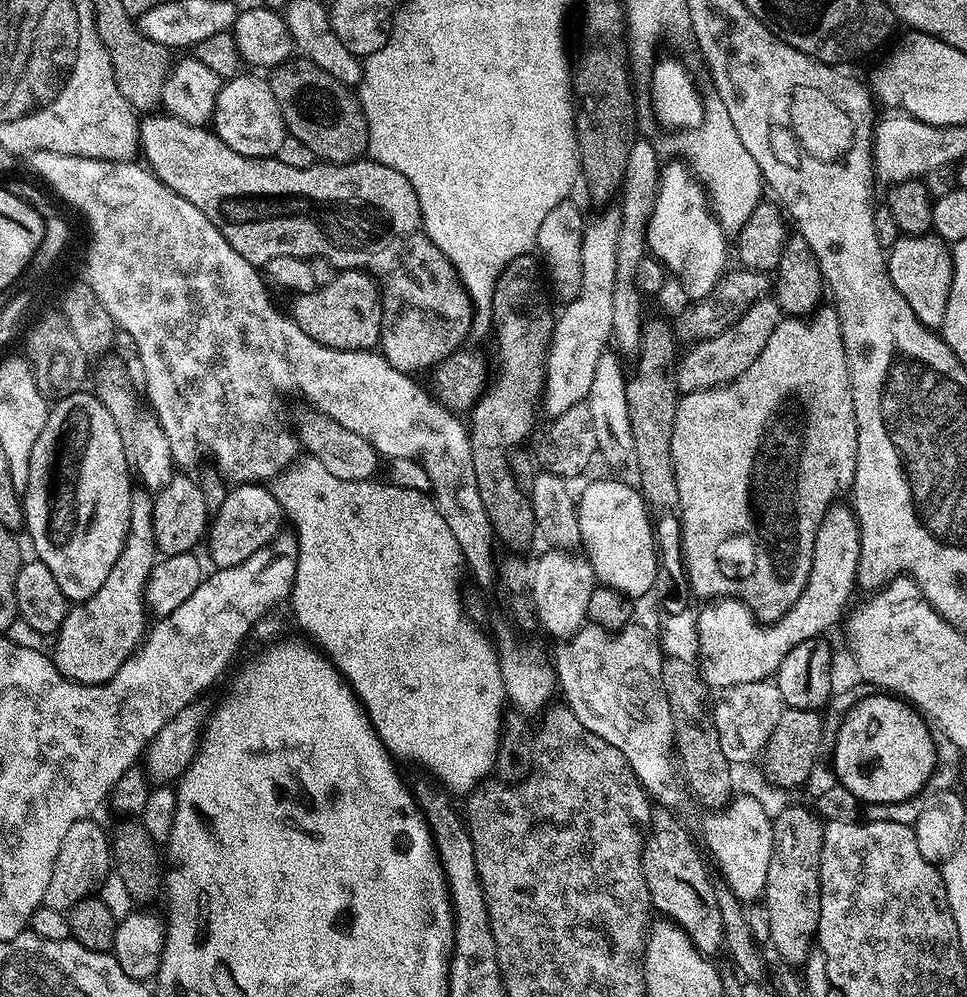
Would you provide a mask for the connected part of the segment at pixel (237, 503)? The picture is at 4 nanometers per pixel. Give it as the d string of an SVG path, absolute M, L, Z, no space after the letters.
M238 484L225 494L220 511L211 517L206 545L216 568L229 568L246 562L252 554L267 548L283 531L283 508L269 487L259 484Z

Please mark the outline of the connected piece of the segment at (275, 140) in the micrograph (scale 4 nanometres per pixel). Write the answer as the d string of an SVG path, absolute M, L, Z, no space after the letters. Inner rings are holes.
M237 74L221 83L211 127L218 139L230 146L230 150L243 156L275 157L286 135L284 119L267 79L259 80L256 76L244 74Z

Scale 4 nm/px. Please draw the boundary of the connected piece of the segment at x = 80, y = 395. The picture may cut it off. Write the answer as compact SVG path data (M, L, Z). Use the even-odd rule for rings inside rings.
M81 390L79 392L72 392L69 396L61 396L55 401L48 409L48 417L46 418L46 426L42 426L42 434L38 434L38 442L34 442L34 451L30 454L30 478L26 490L22 493L22 507L24 509L24 524L28 528L28 536L32 539L32 548L34 551L35 559L41 560L45 566L50 570L50 574L54 574L54 582L58 582L58 586L62 590L62 594L69 602L79 602L81 600L88 600L96 593L98 586L102 586L102 582L106 582L106 578L110 578L110 570L114 570L114 562L118 562L118 556L124 550L124 543L128 537L128 527L130 526L130 498L132 497L132 490L134 487L134 476L130 471L130 460L124 453L122 438L119 437L118 427L114 424L114 418L110 416L110 411L103 405L99 397L91 391Z

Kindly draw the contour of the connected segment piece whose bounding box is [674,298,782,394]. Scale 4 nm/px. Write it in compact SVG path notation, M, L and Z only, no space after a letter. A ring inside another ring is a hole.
M765 298L754 302L754 306L745 310L742 318L738 318L738 322L734 322L734 326L722 330L722 334L714 334L714 338L706 338L693 343L689 347L692 349L685 356L683 353L679 357L674 369L677 393L722 388L726 384L731 384L733 380L737 380L742 374L746 374L746 370L750 370L750 366L754 366L754 358L758 358L758 354L762 354L762 346L766 346L766 341L769 340L770 334L774 334L781 319L780 305L776 303L775 299Z

